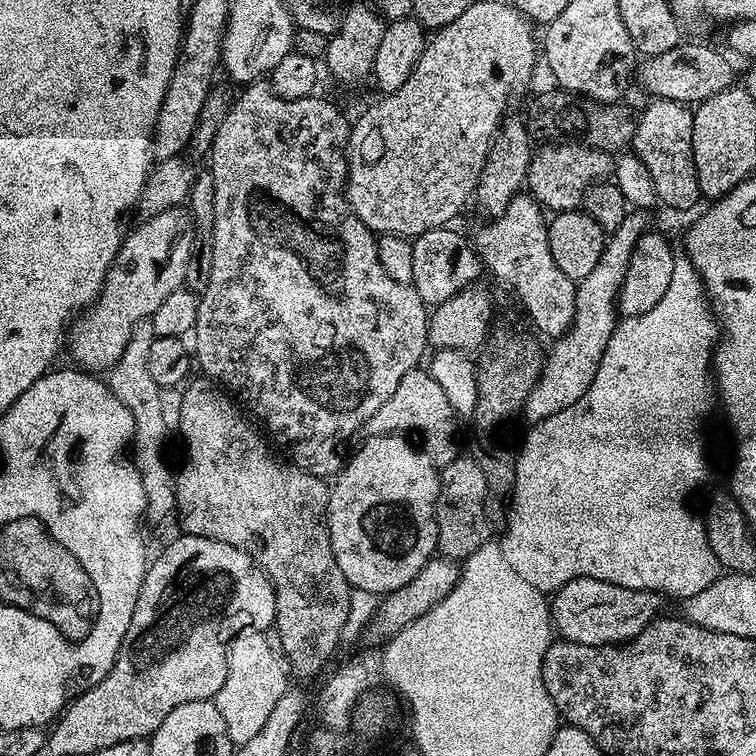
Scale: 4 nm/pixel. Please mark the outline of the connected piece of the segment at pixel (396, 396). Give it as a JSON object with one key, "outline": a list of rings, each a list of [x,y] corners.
{"outline":[[[418,366],[410,370],[410,374],[403,376],[402,382],[398,382],[398,387],[394,389],[394,394],[390,394],[388,401],[364,423],[363,431],[368,436],[403,434],[415,441],[426,454],[426,458],[430,458],[430,462],[441,469],[458,455],[456,424],[458,417],[454,410],[450,410],[450,402],[438,382],[434,382],[431,371],[424,369],[423,372],[423,367]]]}

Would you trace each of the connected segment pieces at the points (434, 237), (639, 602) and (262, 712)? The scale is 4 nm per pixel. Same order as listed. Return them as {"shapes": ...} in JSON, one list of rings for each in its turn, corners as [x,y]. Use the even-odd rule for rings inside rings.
{"shapes":[[[[445,226],[426,230],[420,236],[412,240],[412,249],[414,250],[414,278],[411,287],[416,289],[416,293],[424,300],[425,304],[435,306],[446,302],[446,298],[454,298],[463,288],[471,288],[477,283],[476,268],[478,269],[478,257],[476,249],[460,232],[455,232],[455,227]]],[[[578,578],[566,582],[551,597],[553,629],[563,639],[586,646],[627,644],[661,615],[658,592],[630,590],[598,578]]],[[[245,630],[232,637],[228,643],[226,682],[222,682],[222,690],[218,690],[214,702],[218,706],[218,714],[222,714],[222,722],[226,722],[226,734],[236,746],[250,742],[250,738],[254,738],[254,734],[266,726],[266,718],[270,718],[274,706],[278,706],[278,698],[282,698],[282,694],[290,687],[290,672],[285,661],[278,655],[273,641],[268,641],[264,636],[267,635],[260,630]]]]}

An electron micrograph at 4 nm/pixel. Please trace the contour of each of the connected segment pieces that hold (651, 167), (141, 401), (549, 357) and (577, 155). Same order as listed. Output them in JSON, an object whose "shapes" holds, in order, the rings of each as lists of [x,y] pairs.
{"shapes":[[[[652,98],[647,101],[644,113],[639,113],[631,151],[650,172],[650,179],[656,191],[656,199],[668,208],[684,212],[702,200],[698,186],[698,174],[694,170],[692,149],[693,109],[673,100]]],[[[151,319],[138,322],[138,326],[134,326],[134,334],[130,334],[130,340],[126,342],[126,348],[122,350],[122,356],[114,367],[108,369],[106,383],[118,402],[122,402],[122,406],[126,406],[134,418],[130,456],[142,478],[142,490],[148,503],[147,519],[160,524],[168,515],[171,517],[175,513],[176,485],[173,469],[168,469],[168,464],[164,461],[164,439],[170,436],[170,430],[162,418],[161,389],[158,382],[154,382],[149,369],[150,342],[154,342],[156,338]]],[[[644,210],[627,212],[622,218],[622,226],[605,239],[602,258],[598,258],[594,270],[578,281],[572,324],[562,335],[555,337],[553,344],[556,345],[547,349],[538,382],[529,390],[522,405],[522,416],[528,422],[545,420],[550,418],[550,414],[558,414],[558,410],[566,410],[566,406],[574,406],[574,402],[590,390],[590,382],[594,382],[594,374],[598,374],[602,354],[606,354],[610,334],[614,334],[618,323],[618,293],[626,278],[626,266],[630,266],[630,254],[636,249],[638,238],[650,228],[648,216]]],[[[548,142],[532,153],[526,181],[527,191],[549,213],[573,211],[583,201],[584,192],[592,184],[601,183],[613,175],[614,160],[609,153],[589,148],[583,142],[556,144]]]]}

